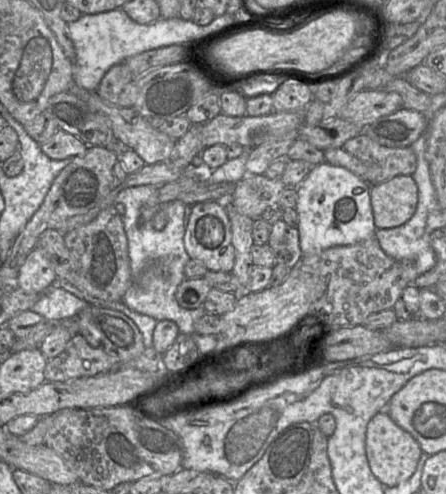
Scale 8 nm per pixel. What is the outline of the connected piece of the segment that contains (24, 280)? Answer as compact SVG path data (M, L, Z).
M35 247L19 270L17 286L26 293L43 294L57 280L51 261L40 247Z

